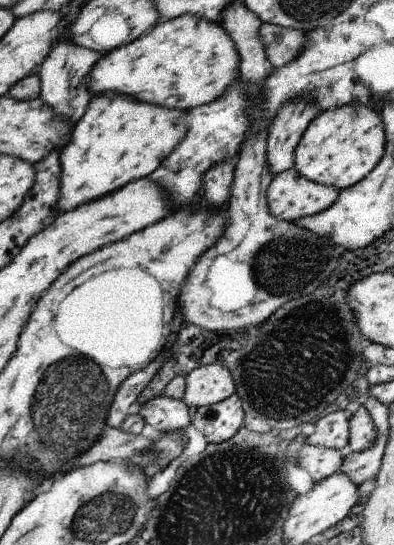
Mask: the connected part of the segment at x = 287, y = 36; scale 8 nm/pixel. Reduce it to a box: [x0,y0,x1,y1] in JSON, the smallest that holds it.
[260,24,306,68]

